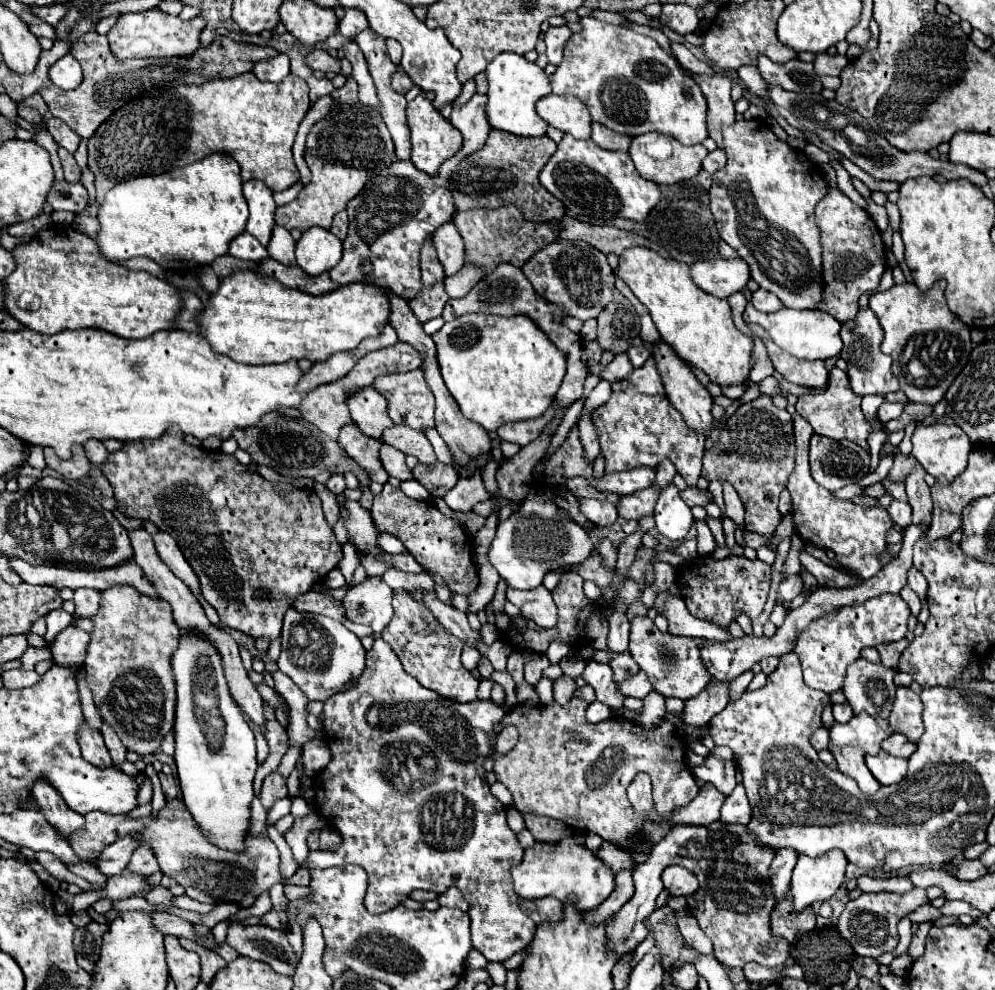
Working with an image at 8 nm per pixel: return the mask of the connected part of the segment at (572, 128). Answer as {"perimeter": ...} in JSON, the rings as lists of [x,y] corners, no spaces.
{"perimeter":[[[560,95],[542,97],[536,103],[536,111],[548,125],[560,129],[562,133],[570,133],[576,139],[590,137],[592,117],[586,105],[576,97],[560,97]]]}

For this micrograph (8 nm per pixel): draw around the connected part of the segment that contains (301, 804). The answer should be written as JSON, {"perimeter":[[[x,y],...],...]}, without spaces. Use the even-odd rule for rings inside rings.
{"perimeter":[[[301,796],[293,798],[291,802],[292,804],[290,813],[294,817],[303,817],[304,815],[308,815],[308,813],[311,813],[312,811],[305,798]]]}

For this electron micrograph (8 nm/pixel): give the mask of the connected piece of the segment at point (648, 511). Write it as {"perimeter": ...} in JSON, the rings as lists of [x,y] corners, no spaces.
{"perimeter":[[[652,487],[636,491],[636,493],[620,499],[618,515],[624,519],[636,519],[636,521],[642,517],[648,517],[648,515],[652,515],[656,499],[658,499],[658,491]]]}

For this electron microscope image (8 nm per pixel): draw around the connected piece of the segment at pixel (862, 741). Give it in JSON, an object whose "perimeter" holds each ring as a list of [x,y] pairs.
{"perimeter":[[[860,713],[844,725],[834,723],[834,727],[830,729],[830,745],[834,747],[852,745],[860,747],[864,753],[878,753],[880,743],[890,733],[892,731],[888,729],[888,721],[880,721],[876,717],[870,717],[868,713]]]}

